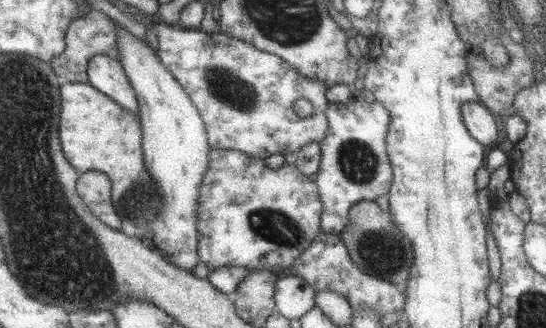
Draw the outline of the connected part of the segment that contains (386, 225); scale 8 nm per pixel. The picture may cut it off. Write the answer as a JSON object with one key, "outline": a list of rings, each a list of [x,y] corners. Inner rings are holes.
{"outline":[[[361,201],[352,208],[352,220],[341,234],[341,239],[344,240],[348,247],[349,253],[357,266],[361,266],[361,270],[367,270],[370,275],[378,275],[393,284],[397,284],[400,288],[407,290],[409,278],[411,278],[411,269],[415,265],[414,246],[406,235],[401,232],[401,229],[393,221],[390,211],[381,210],[381,206],[375,201]]]}

